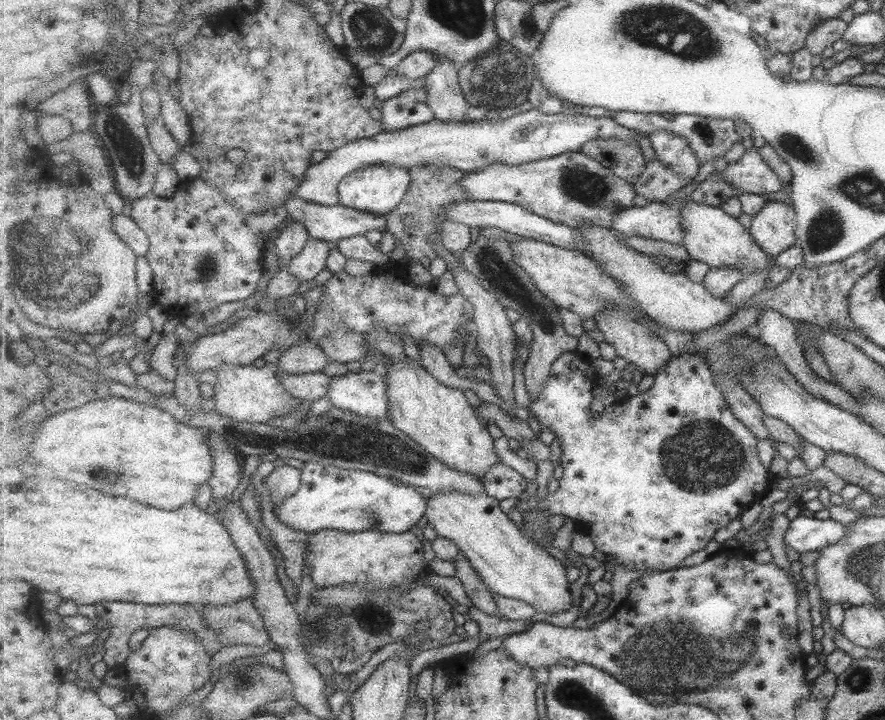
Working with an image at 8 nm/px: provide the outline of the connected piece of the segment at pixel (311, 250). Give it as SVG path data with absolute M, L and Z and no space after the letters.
M311 237L303 252L290 260L289 273L294 274L299 283L317 278L319 272L327 269L329 252L331 244Z

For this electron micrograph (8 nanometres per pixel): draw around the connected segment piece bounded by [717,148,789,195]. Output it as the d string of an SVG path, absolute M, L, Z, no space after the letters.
M751 148L731 164L722 164L719 176L743 193L757 195L788 191L788 184L769 166L759 150Z

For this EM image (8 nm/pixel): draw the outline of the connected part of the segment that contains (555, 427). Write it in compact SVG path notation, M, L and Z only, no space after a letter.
M577 352L563 354L559 361L551 369L551 377L539 397L531 398L529 410L537 419L540 426L549 428L555 438L561 442L562 457L561 465L564 469L564 476L560 480L559 489L544 498L533 498L531 504L539 510L549 514L566 516L573 521L581 521L590 527L590 535L594 540L596 550L604 553L606 556L615 557L618 562L629 570L654 570L667 571L678 569L679 564L685 562L691 554L703 550L711 540L714 540L716 534L726 526L729 526L735 519L740 518L741 514L751 508L753 503L763 500L767 494L774 488L776 478L769 471L769 467L761 464L759 452L757 451L757 437L751 430L739 421L727 399L723 397L723 392L717 383L714 383L714 372L710 369L710 364L705 358L706 354L680 354L678 357L672 357L669 366L659 370L659 374L654 376L654 386L652 390L641 393L635 397L630 397L605 409L605 412L593 417L591 414L591 402L593 402L593 388L599 380L599 376L593 371L592 366L585 364Z

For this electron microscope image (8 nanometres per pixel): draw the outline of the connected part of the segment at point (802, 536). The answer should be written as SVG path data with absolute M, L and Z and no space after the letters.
M797 516L790 521L784 534L784 543L799 554L833 546L842 539L846 526L832 519L819 520L815 517Z

